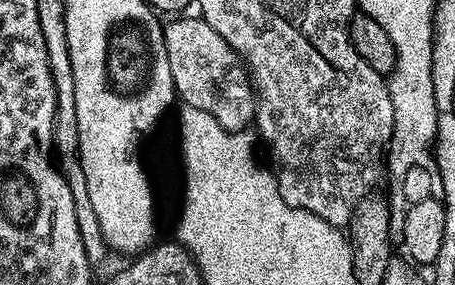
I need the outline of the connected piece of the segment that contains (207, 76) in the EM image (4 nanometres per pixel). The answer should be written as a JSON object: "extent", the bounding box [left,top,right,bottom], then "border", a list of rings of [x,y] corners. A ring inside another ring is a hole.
{"extent":[163,16,257,132],"border":[[[179,16],[176,22],[163,26],[163,43],[169,56],[169,72],[173,72],[173,84],[178,101],[183,106],[201,108],[221,128],[232,132],[239,132],[243,126],[252,121],[255,116],[257,101],[252,83],[245,73],[244,67],[237,64],[237,55],[227,41],[202,16],[185,18]],[[236,62],[236,66],[235,66]]]}

